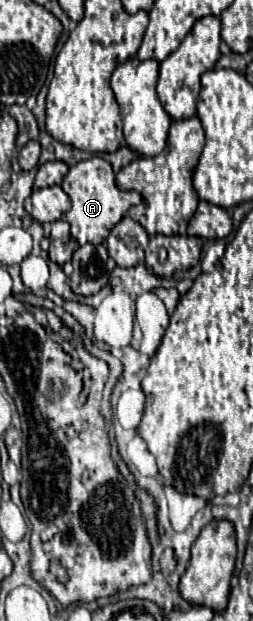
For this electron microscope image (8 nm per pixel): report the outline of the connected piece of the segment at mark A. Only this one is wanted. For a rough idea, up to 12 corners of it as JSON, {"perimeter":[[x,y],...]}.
{"perimeter":[[93,156],[71,166],[61,188],[65,220],[81,246],[101,244],[141,204],[119,190],[111,164]]}

